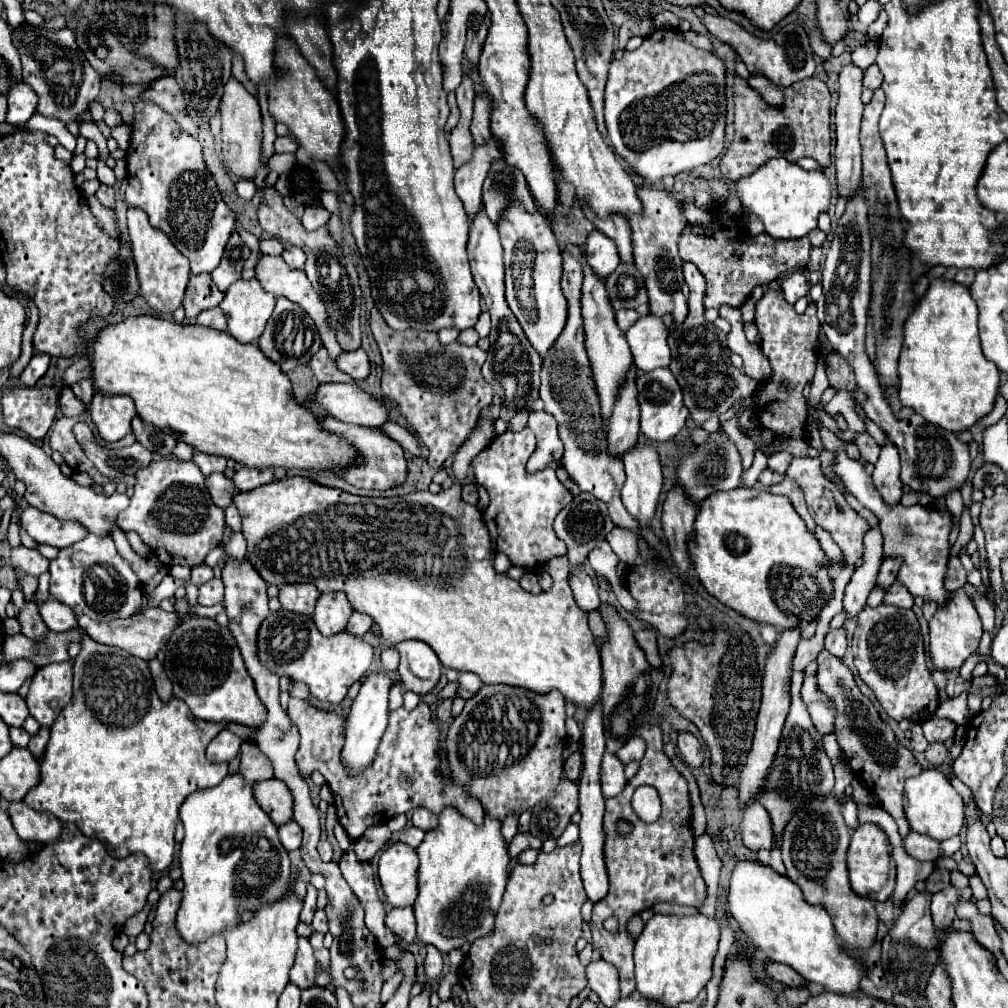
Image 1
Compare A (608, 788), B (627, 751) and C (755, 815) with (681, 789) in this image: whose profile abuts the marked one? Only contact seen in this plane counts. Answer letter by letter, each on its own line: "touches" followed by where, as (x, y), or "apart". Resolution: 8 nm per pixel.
A: touches (619, 793)
B: touches (646, 746)
C: apart

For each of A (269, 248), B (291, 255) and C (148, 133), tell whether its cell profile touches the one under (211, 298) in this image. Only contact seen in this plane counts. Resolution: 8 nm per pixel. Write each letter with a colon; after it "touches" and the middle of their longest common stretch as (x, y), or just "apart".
A: apart
B: apart
C: touches (200, 273)

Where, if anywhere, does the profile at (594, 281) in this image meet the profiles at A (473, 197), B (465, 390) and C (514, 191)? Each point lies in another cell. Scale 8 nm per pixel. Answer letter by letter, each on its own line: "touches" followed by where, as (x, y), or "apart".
A: apart
B: apart
C: apart

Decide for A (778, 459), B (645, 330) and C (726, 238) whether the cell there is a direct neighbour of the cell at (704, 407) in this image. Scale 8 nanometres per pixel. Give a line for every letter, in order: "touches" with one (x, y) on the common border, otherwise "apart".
A: apart
B: touches (669, 348)
C: touches (703, 278)

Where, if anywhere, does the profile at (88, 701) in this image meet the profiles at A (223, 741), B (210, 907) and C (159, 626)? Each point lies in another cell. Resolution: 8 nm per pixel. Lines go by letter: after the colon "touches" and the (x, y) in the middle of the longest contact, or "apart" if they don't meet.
A: touches (207, 747)
B: touches (198, 790)
C: touches (114, 646)

